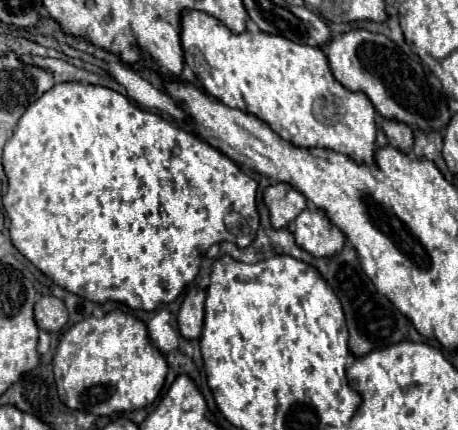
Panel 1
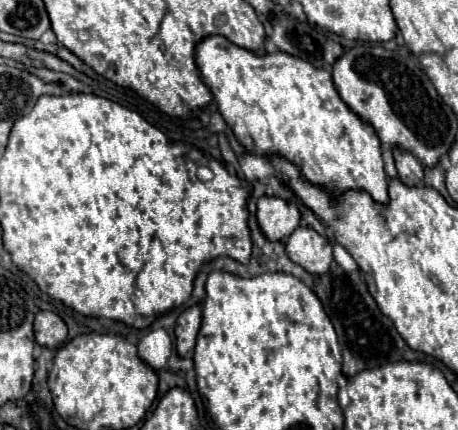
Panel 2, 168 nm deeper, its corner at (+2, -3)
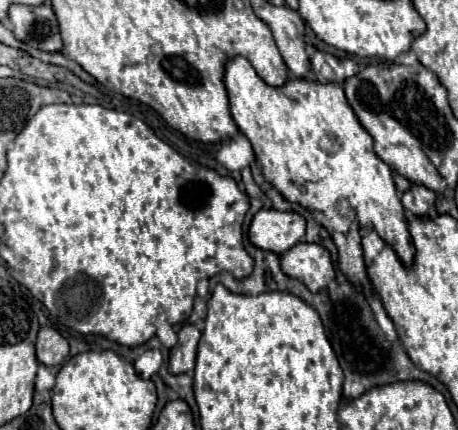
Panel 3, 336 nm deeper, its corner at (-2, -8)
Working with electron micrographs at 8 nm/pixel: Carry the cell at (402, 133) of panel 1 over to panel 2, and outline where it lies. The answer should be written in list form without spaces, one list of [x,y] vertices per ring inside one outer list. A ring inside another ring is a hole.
[[[392,147],[392,153],[394,153],[394,161],[396,161],[396,169],[398,169],[400,181],[404,185],[418,185],[418,183],[422,183],[422,173],[424,173],[422,163],[406,149]]]

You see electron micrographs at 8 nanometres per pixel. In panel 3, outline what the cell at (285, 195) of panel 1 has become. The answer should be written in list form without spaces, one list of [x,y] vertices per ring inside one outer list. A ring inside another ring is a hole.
[[[260,210],[248,228],[248,238],[256,248],[284,254],[304,236],[306,222],[296,212]]]

